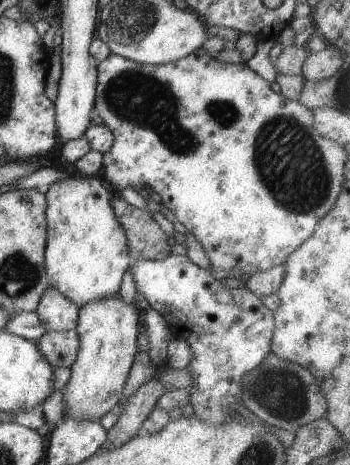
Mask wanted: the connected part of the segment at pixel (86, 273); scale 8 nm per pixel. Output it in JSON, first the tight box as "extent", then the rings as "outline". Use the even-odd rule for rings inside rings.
{"extent":[43,171,132,309],"outline":[[[73,171],[66,178],[50,183],[43,192],[46,199],[45,223],[46,244],[44,249],[45,271],[50,285],[78,309],[89,302],[117,294],[121,276],[132,262],[124,231],[112,210],[111,191],[99,177],[83,176]]]}

